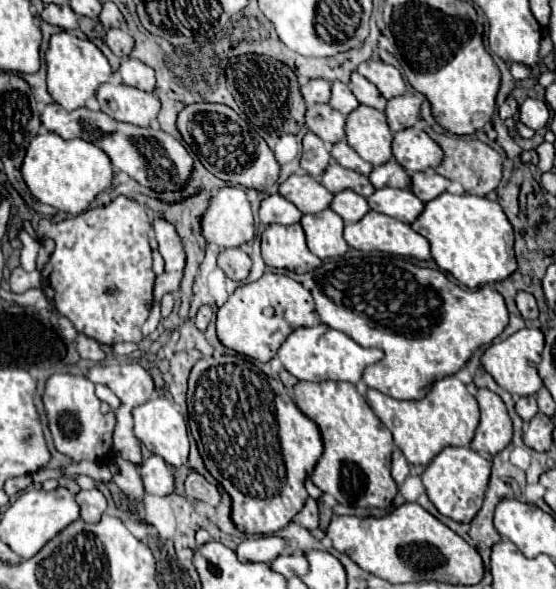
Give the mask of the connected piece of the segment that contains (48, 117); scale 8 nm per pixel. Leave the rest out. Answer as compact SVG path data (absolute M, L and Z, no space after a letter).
M55 102L45 106L41 122L47 130L59 134L63 140L81 138L99 146L109 156L115 170L127 172L131 178L153 190L175 190L177 186L183 186L193 168L193 158L189 156L189 152L181 146L179 140L165 134L163 130L117 122L111 116L103 112L93 112L89 108L77 108L67 112Z

